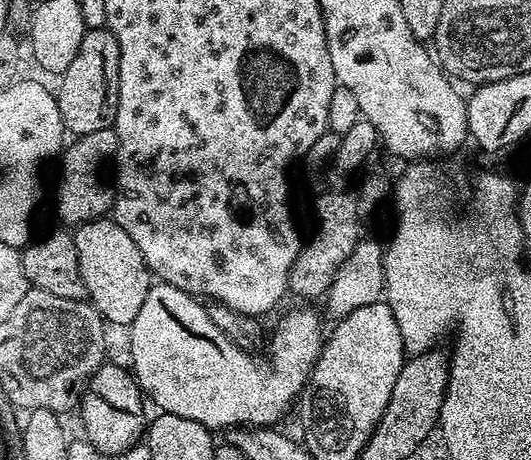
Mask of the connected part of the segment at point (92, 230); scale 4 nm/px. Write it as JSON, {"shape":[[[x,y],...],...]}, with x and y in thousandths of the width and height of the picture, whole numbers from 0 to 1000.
{"shape":[[[188,474],[168,478],[139,498],[141,533],[145,535],[145,570],[153,578],[153,604],[160,613],[164,652],[194,685],[203,707],[232,704],[245,709],[250,691],[258,691],[258,674],[273,659],[273,639],[281,639],[288,615],[288,593],[277,580],[266,543],[258,543],[258,526],[235,509],[235,500],[218,487],[215,476]]]}

